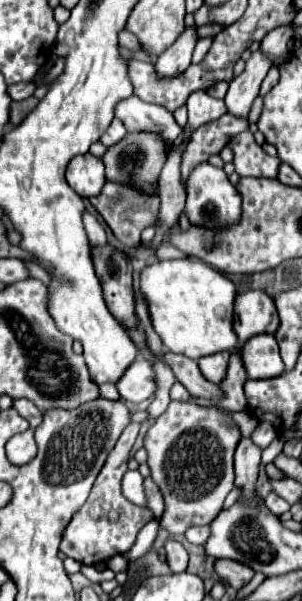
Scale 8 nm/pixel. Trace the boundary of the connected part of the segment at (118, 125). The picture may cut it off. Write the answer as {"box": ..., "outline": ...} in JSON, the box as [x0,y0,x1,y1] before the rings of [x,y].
{"box":[101,119,127,147],"outline":[[[113,119],[113,123],[109,125],[107,133],[101,137],[101,143],[103,143],[105,147],[111,147],[113,143],[119,143],[125,135],[127,135],[127,129],[123,127],[123,123],[121,123],[119,119]]]}

